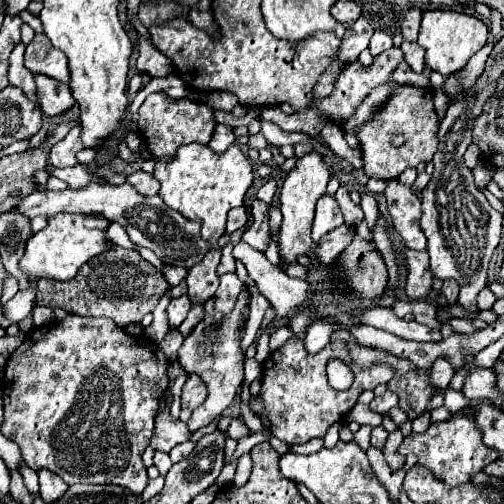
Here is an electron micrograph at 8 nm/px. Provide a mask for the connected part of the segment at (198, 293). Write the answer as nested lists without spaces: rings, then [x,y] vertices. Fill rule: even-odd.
[[[215,249],[209,253],[207,259],[203,259],[199,265],[193,265],[189,275],[187,275],[187,295],[191,299],[191,305],[205,305],[207,299],[211,299],[219,287],[219,277],[217,277],[217,265],[219,265],[221,251]]]

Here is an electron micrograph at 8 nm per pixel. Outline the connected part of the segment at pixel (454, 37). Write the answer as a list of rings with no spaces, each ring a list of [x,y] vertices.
[[[425,11],[417,43],[427,51],[425,55],[427,67],[447,77],[461,71],[467,65],[469,57],[475,55],[487,43],[487,35],[489,35],[487,25],[477,17],[457,11]]]

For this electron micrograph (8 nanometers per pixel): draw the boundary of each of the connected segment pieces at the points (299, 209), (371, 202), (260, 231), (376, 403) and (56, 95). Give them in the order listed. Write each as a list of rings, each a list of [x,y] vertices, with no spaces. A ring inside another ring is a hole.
[[[311,151],[299,157],[297,165],[287,173],[281,193],[279,193],[281,213],[283,213],[283,223],[279,229],[279,239],[281,239],[279,253],[285,263],[297,263],[297,255],[305,255],[309,253],[309,249],[313,249],[311,223],[315,217],[315,201],[325,193],[329,177],[331,177],[329,165],[325,165],[323,155],[317,151]]]
[[[361,193],[360,206],[364,212],[364,218],[368,228],[371,230],[375,226],[375,221],[379,213],[377,201],[373,196]]]
[[[255,199],[251,205],[251,213],[253,213],[253,225],[245,231],[243,241],[249,243],[253,249],[265,253],[267,245],[269,245],[269,213],[267,213],[269,205]]]
[[[385,391],[381,397],[375,397],[375,399],[369,403],[369,409],[375,411],[375,413],[379,413],[379,415],[383,415],[383,413],[387,413],[391,407],[395,407],[395,405],[397,405],[395,393],[393,393],[393,391]]]
[[[35,75],[35,83],[37,83],[37,99],[45,115],[55,117],[69,111],[75,105],[69,85],[59,83],[51,77],[43,77],[43,75]]]

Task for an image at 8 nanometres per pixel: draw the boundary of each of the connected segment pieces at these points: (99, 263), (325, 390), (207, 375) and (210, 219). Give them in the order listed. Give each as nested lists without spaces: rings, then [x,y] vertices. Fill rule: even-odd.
[[[113,245],[111,251],[101,253],[87,261],[79,273],[69,281],[39,279],[37,281],[37,305],[61,307],[67,313],[91,315],[91,317],[111,317],[119,327],[127,323],[139,323],[143,315],[151,313],[159,303],[161,295],[167,291],[165,277],[133,249],[123,249]]]
[[[303,309],[289,317],[287,327],[291,329],[293,337],[265,359],[263,373],[261,373],[261,399],[265,403],[265,411],[271,421],[269,431],[289,445],[301,445],[315,437],[323,439],[327,429],[335,421],[339,421],[341,417],[347,417],[347,413],[353,409],[353,405],[357,403],[357,397],[363,389],[375,389],[379,383],[389,383],[391,377],[395,375],[395,369],[391,369],[391,365],[381,363],[381,361],[373,363],[369,367],[359,367],[351,359],[349,349],[343,341],[329,343],[319,353],[309,353],[303,345],[303,339],[305,339],[307,327],[311,325],[311,315],[313,315],[311,309]],[[331,357],[343,359],[355,375],[355,381],[347,391],[335,391],[327,383],[325,365]]]
[[[243,289],[235,309],[231,311],[231,317],[219,329],[211,321],[211,317],[213,317],[213,299],[207,301],[207,305],[205,305],[205,319],[197,323],[197,327],[191,331],[191,335],[183,341],[183,345],[179,349],[179,363],[181,363],[181,367],[187,373],[197,373],[205,381],[205,385],[209,389],[209,395],[203,401],[203,405],[199,405],[193,411],[193,415],[189,417],[189,421],[187,421],[187,427],[189,427],[191,433],[195,433],[197,429],[209,425],[213,419],[221,417],[225,413],[225,409],[233,403],[233,397],[235,397],[237,389],[243,383],[243,353],[239,349],[241,335],[239,335],[237,327],[239,327],[241,313],[243,313],[245,305],[249,305],[249,301],[251,301],[251,295],[247,293],[247,289]]]
[[[201,143],[183,145],[173,157],[161,157],[155,161],[153,175],[161,183],[159,197],[165,205],[183,213],[187,219],[203,221],[201,235],[211,245],[217,245],[217,239],[225,233],[229,209],[243,205],[243,197],[253,183],[253,167],[237,143],[233,143],[225,153],[215,153]]]

